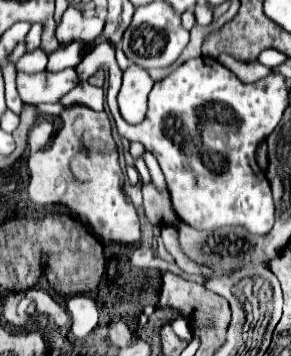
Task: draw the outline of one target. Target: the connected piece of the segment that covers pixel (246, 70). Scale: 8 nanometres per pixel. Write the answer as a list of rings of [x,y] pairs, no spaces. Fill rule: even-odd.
[[[220,55],[218,61],[228,67],[240,81],[246,81],[246,83],[254,83],[258,81],[260,77],[266,77],[270,73],[268,67],[260,65],[258,61],[252,61],[252,63],[242,63],[242,61],[236,61],[234,57],[230,55]]]

